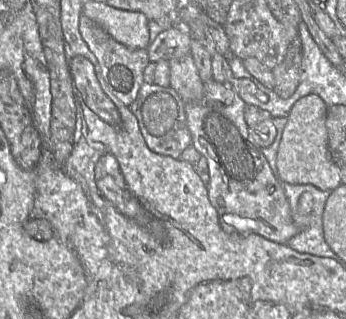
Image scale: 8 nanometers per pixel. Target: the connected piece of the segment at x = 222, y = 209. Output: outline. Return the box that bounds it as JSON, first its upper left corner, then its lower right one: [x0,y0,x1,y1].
[185,79,299,244]

